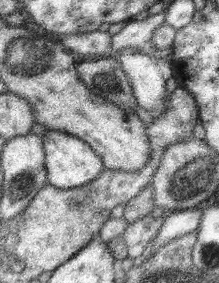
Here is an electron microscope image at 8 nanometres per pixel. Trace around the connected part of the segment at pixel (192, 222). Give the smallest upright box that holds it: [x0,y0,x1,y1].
[135,206,203,265]

